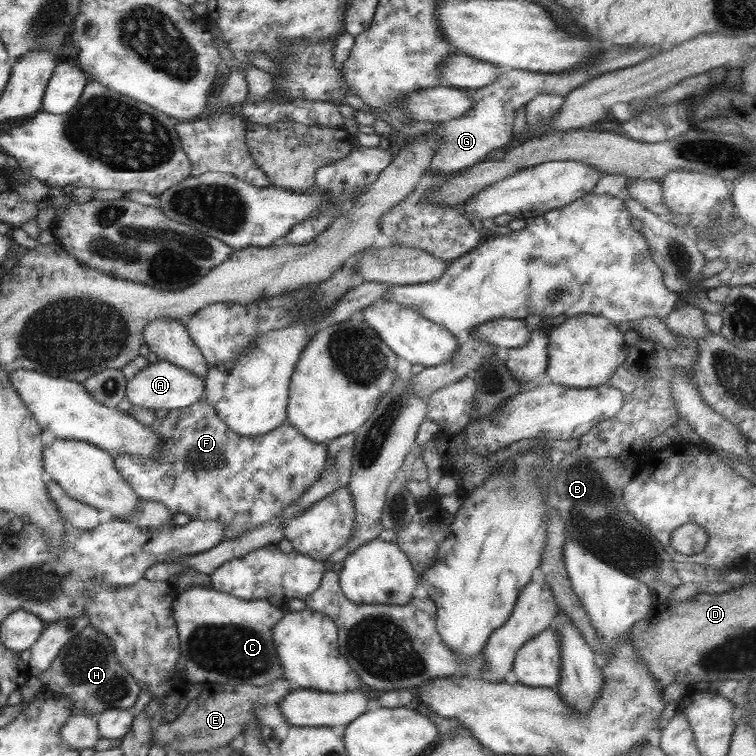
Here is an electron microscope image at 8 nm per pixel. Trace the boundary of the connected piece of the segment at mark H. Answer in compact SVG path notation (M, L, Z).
M87 625L73 636L56 655L50 668L37 676L42 684L70 699L80 715L98 716L110 709L132 710L140 694L140 685L118 663L110 639L94 626Z

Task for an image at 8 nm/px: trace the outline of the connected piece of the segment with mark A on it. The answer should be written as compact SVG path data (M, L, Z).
M158 360L156 363L149 363L142 370L139 370L126 384L125 395L128 396L128 400L132 406L142 406L142 408L148 408L148 410L164 410L173 411L178 408L186 408L194 402L198 402L201 399L204 392L204 378L194 375L170 363L170 361Z

